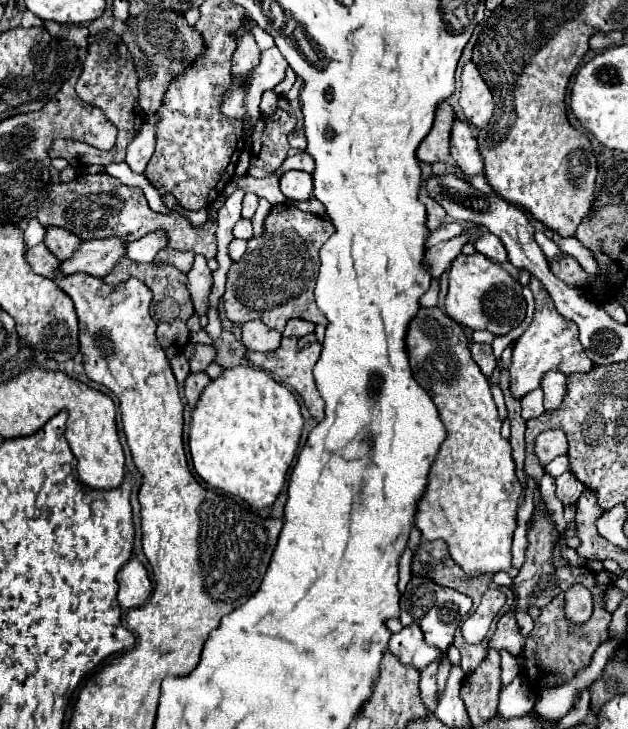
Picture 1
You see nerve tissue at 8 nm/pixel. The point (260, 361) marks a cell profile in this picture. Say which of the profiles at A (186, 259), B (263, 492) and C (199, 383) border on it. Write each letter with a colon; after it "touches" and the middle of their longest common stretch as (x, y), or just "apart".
A: apart
B: touches (273, 377)
C: apart

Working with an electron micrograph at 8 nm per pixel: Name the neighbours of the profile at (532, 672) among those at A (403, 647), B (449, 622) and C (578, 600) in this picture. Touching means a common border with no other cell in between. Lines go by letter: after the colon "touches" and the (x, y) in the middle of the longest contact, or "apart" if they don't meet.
A: apart
B: apart
C: touches (564, 603)

